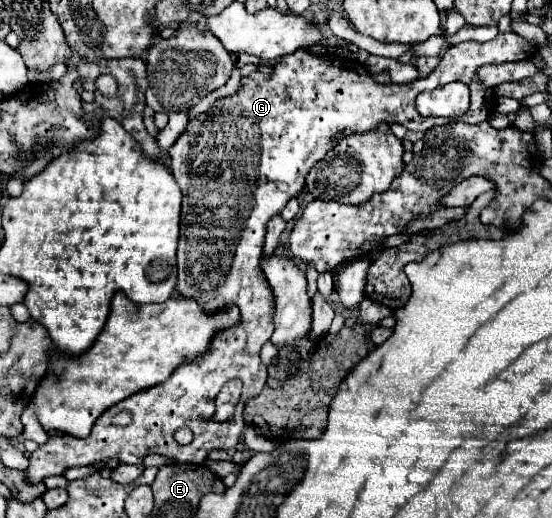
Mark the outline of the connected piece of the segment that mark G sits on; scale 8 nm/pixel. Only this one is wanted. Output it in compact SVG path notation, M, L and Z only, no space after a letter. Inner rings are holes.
M499 33L495 39L477 43L465 41L453 45L441 59L441 63L423 79L417 79L407 85L395 83L375 83L365 65L355 59L341 59L333 55L315 57L307 51L295 51L277 59L273 63L273 71L269 75L251 73L241 79L239 91L223 101L217 101L207 113L197 115L189 121L183 135L169 149L171 155L171 173L183 191L183 211L181 211L181 237L177 249L177 265L179 265L179 285L177 291L185 297L195 297L207 311L217 311L225 305L237 305L241 309L241 323L231 327L229 331L221 331L213 341L205 355L197 357L191 363L183 363L171 379L149 387L147 391L139 391L139 395L131 395L117 407L111 407L101 415L89 437L73 437L73 435L51 435L47 443L39 445L31 457L29 467L25 469L27 483L41 483L45 477L63 475L63 471L81 465L95 465L105 459L119 459L121 463L143 463L143 459L151 453L159 453L169 457L173 463L189 463L201 465L209 451L213 449L229 449L241 441L245 431L243 407L245 399L259 395L267 381L267 367L259 359L259 351L263 343L267 343L273 335L273 293L269 283L261 271L261 255L263 255L263 239L267 231L267 223L271 217L279 215L289 199L299 197L305 189L305 177L309 169L325 157L325 153L333 147L333 143L349 133L365 133L375 129L379 123L401 123L409 131L427 131L435 125L443 125L445 119L421 117L415 109L415 95L423 91L431 91L439 85L451 81L463 81L471 89L471 107L463 115L463 123L483 123L493 113L493 91L483 87L477 79L477 69L487 63L503 63L503 61L521 61L533 57L533 47L515 33ZM231 381L243 381L243 393L237 405L237 413L227 423L215 423L215 395L221 387ZM179 427L189 427L193 431L193 441L189 445L179 445L175 441L175 431Z

